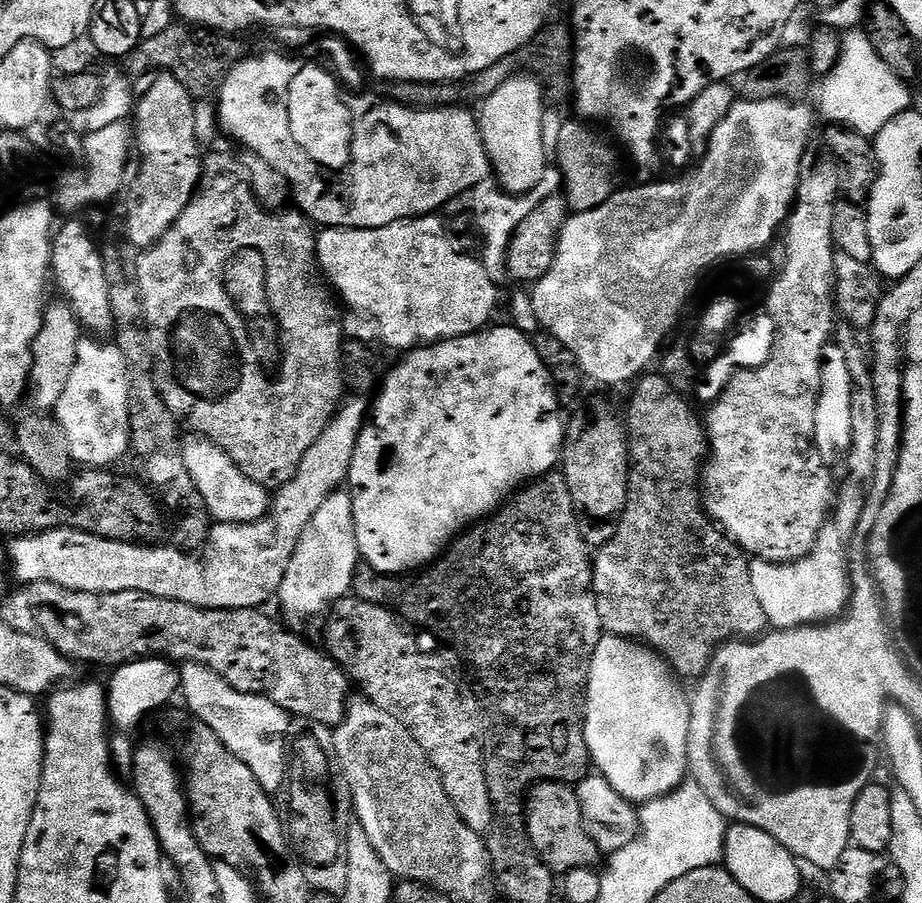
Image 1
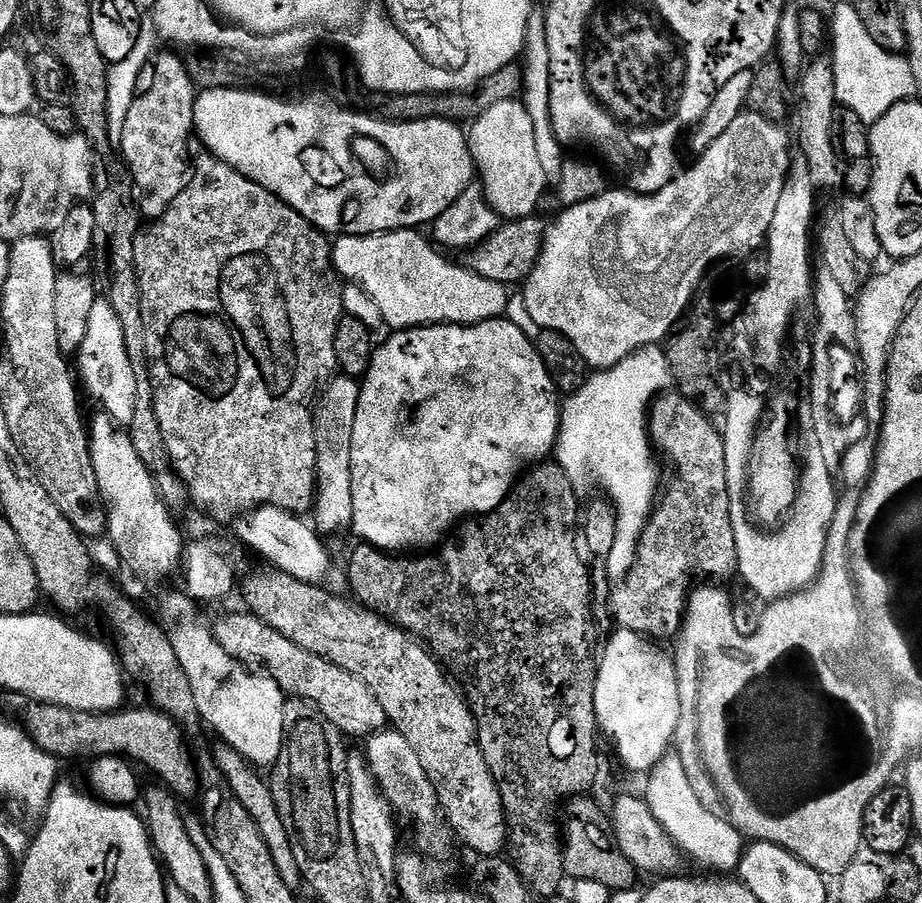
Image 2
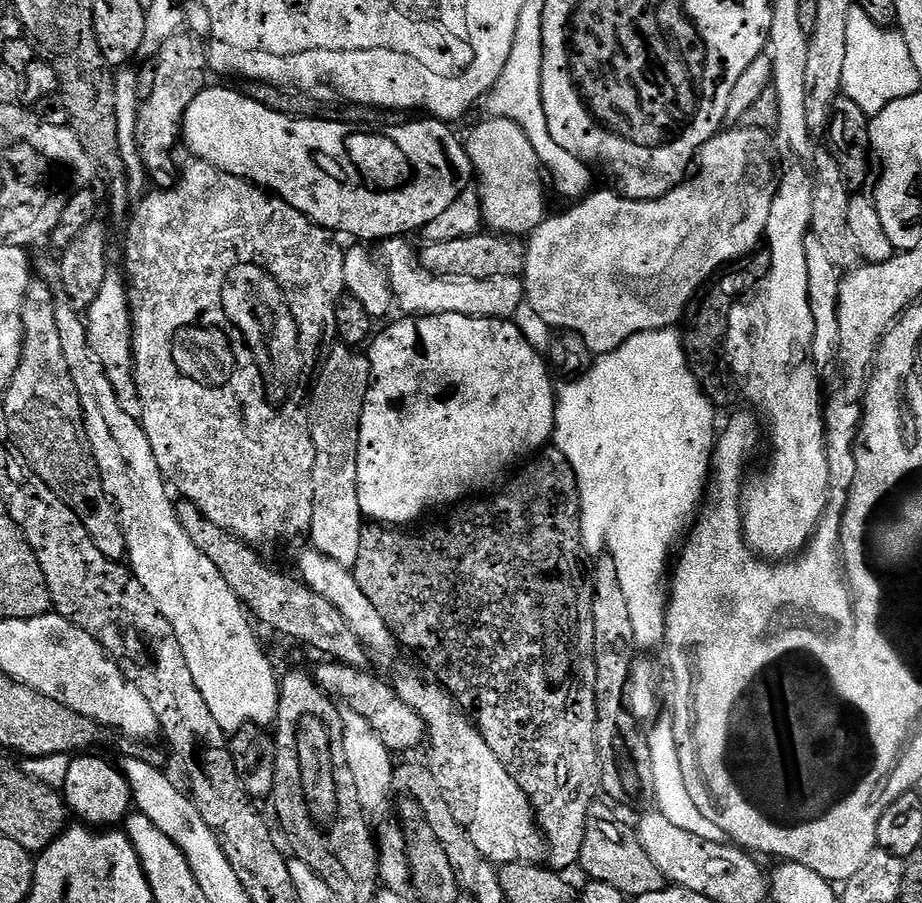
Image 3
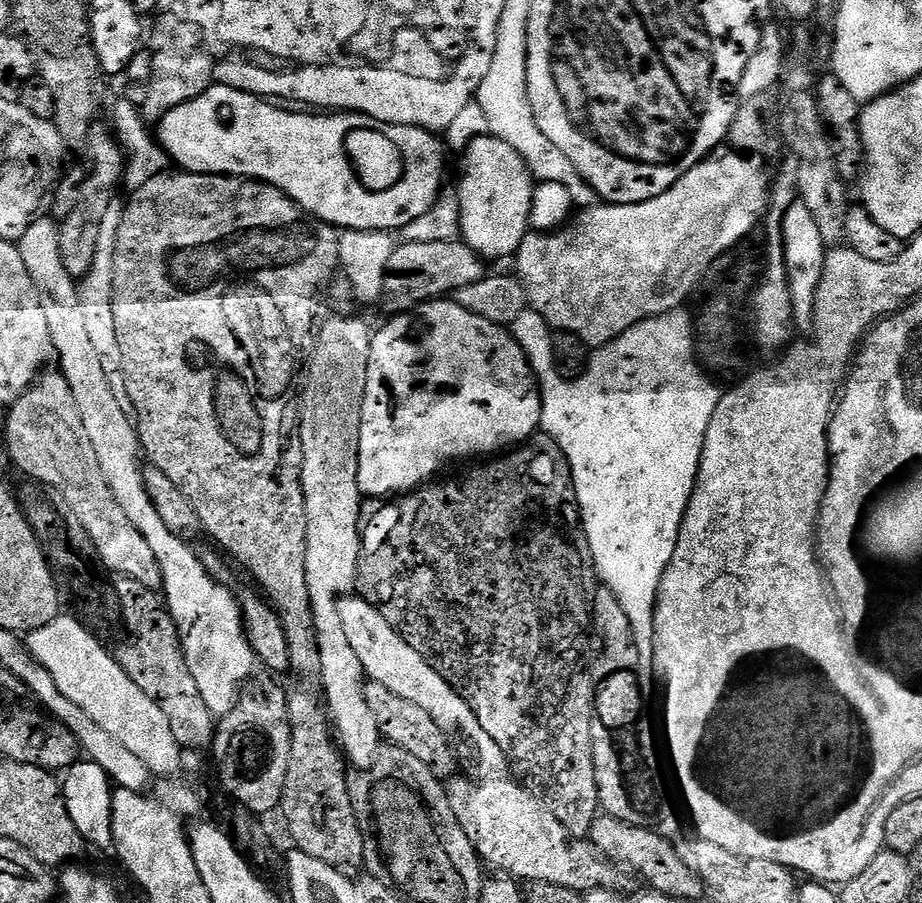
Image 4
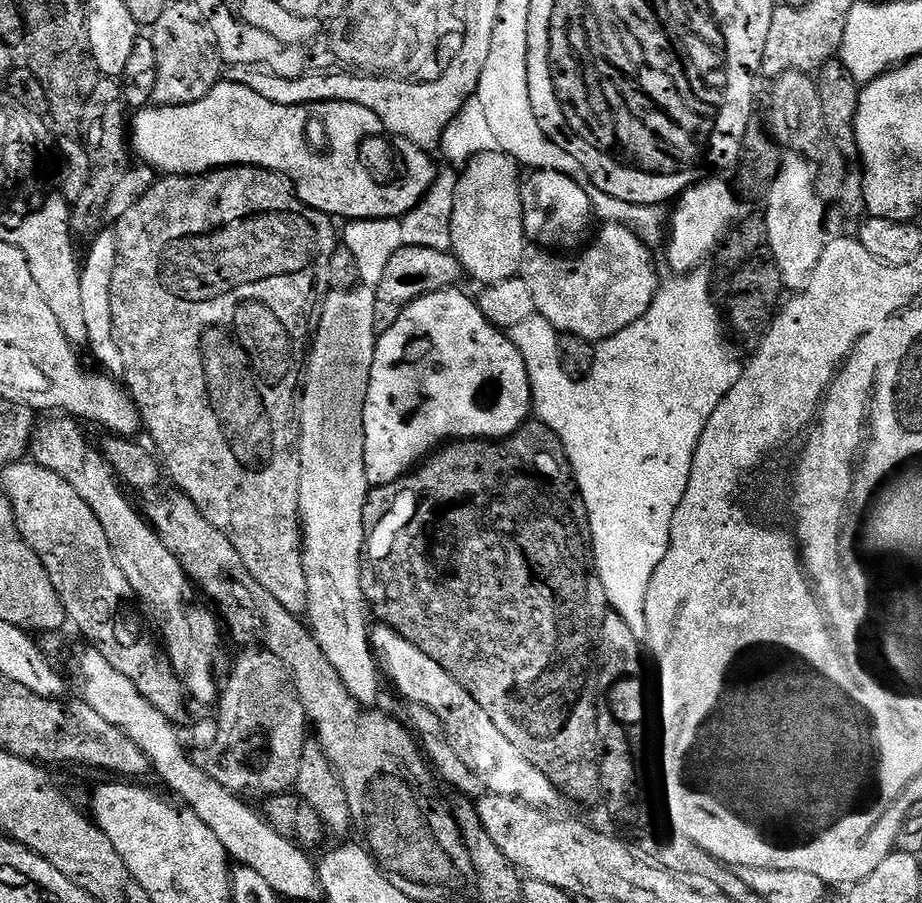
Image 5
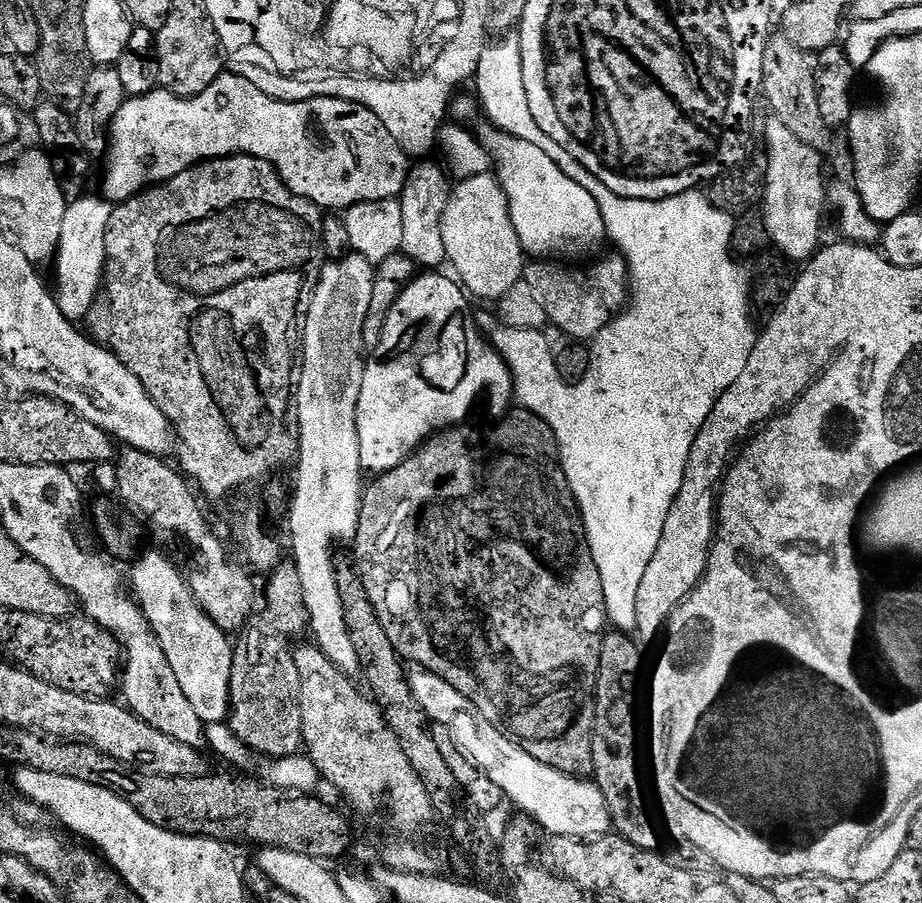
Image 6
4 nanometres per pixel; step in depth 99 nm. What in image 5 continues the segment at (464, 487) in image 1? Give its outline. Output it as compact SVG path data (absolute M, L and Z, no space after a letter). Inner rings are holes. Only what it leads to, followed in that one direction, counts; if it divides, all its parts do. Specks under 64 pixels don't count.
M459 287L443 288L440 292L426 294L414 302L410 302L410 306L406 306L406 310L402 310L398 322L394 322L394 326L390 326L390 330L379 333L376 342L376 353L374 354L374 366L370 374L370 390L366 394L366 410L364 411L366 478L369 485L392 484L396 479L399 481L405 474L411 473L433 449L443 445L445 442L475 440L477 438L502 440L505 436L513 436L522 425L528 423L533 415L534 405L532 403L532 387L528 377L529 373L526 370L526 362L522 358L518 346L514 346L511 335L505 334L499 328L495 328L485 318L479 303L473 297L471 300L466 293L460 291Z

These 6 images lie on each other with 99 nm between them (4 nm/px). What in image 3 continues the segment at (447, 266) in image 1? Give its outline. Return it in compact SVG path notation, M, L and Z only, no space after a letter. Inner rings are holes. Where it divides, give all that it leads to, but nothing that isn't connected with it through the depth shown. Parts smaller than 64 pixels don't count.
M404 238L385 240L379 245L379 259L388 274L394 304L409 317L437 316L438 314L466 314L491 320L507 320L515 317L525 303L524 281L520 276L495 276L489 280L462 278L461 276L434 276L425 272L414 259L414 248Z

